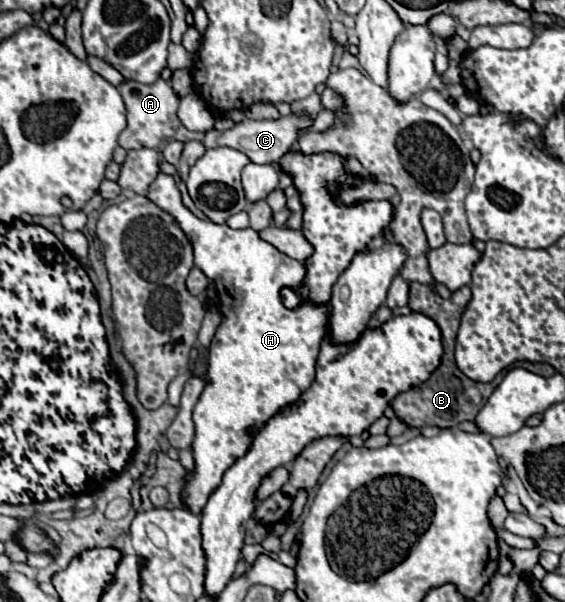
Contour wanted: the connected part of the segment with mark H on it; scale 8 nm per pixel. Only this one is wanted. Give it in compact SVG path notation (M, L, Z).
M160 172L148 190L148 198L178 220L180 228L186 232L188 240L194 246L194 264L216 284L220 300L218 310L222 314L222 322L212 338L206 384L198 404L194 406L194 470L186 472L182 488L184 508L188 512L194 512L196 516L202 516L202 508L206 506L210 492L214 492L214 488L222 484L222 476L234 464L234 460L242 458L250 450L256 432L266 424L266 420L270 420L270 416L278 414L282 408L286 408L286 404L298 400L298 396L312 384L316 358L320 352L320 344L328 332L332 308L330 304L310 304L310 300L302 300L298 308L286 308L280 300L280 290L302 288L302 280L306 278L306 266L282 254L270 242L262 240L260 234L252 228L234 230L226 224L214 224L210 220L196 218L188 208L184 208L172 176Z

